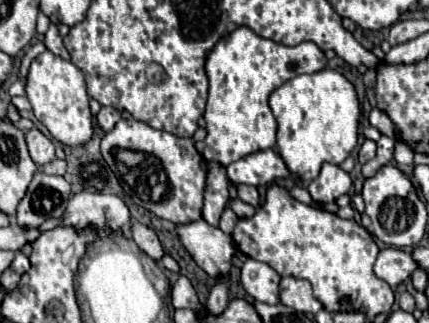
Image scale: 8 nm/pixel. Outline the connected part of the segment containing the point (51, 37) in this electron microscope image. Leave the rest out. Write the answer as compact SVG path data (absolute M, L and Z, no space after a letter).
M51 23L49 29L47 29L47 33L45 33L45 45L47 45L47 49L51 53L55 53L55 55L59 55L63 59L69 59L69 53L65 49L63 41L61 41L61 35L59 35L59 29L57 29L55 23Z

